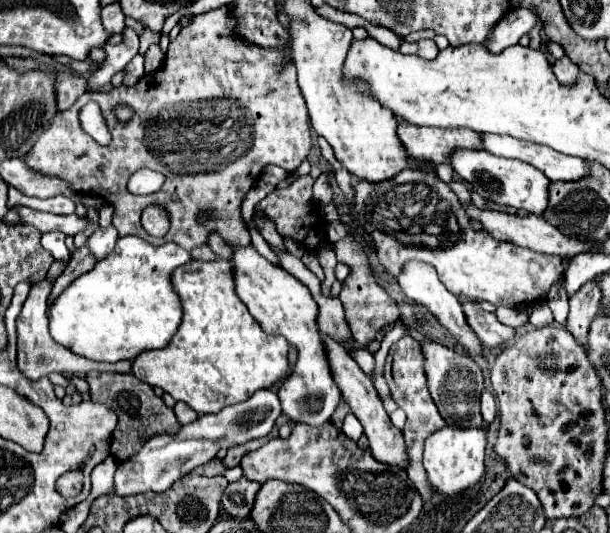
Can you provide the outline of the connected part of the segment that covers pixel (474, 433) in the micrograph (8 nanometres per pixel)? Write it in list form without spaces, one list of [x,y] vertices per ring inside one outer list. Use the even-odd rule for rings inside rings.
[[[444,427],[432,433],[424,443],[424,469],[432,489],[440,495],[460,495],[470,491],[484,475],[484,449],[486,431],[482,429]]]

